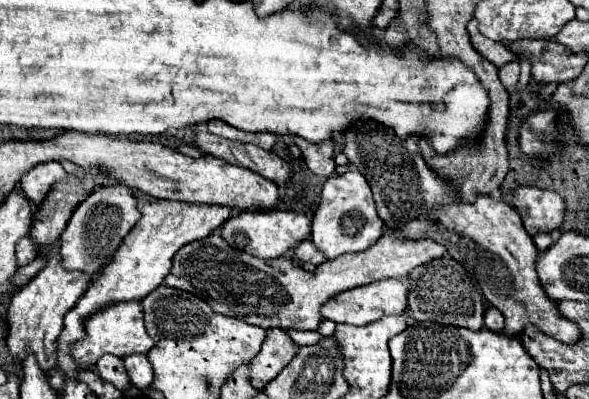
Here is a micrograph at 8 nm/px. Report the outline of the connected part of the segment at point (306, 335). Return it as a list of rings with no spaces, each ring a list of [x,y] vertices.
[[[288,332],[290,338],[298,344],[298,346],[304,346],[304,344],[316,344],[320,340],[320,334],[318,332]]]

